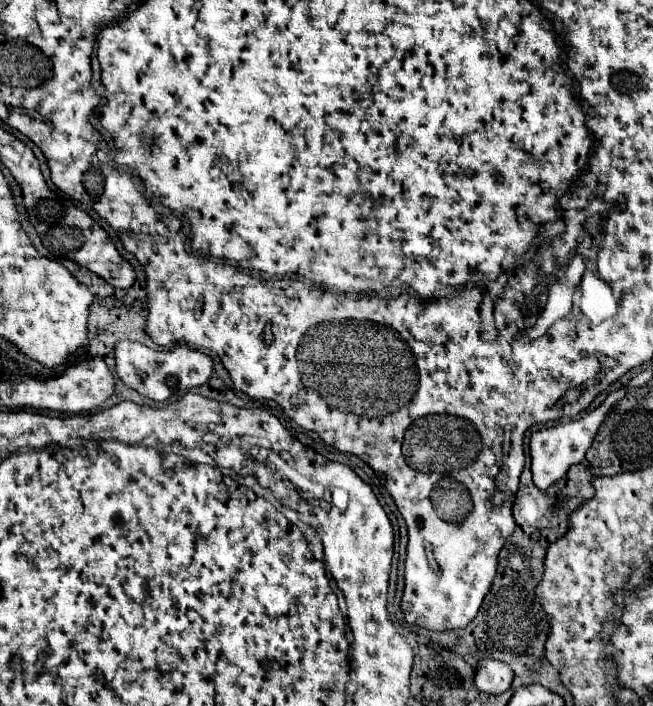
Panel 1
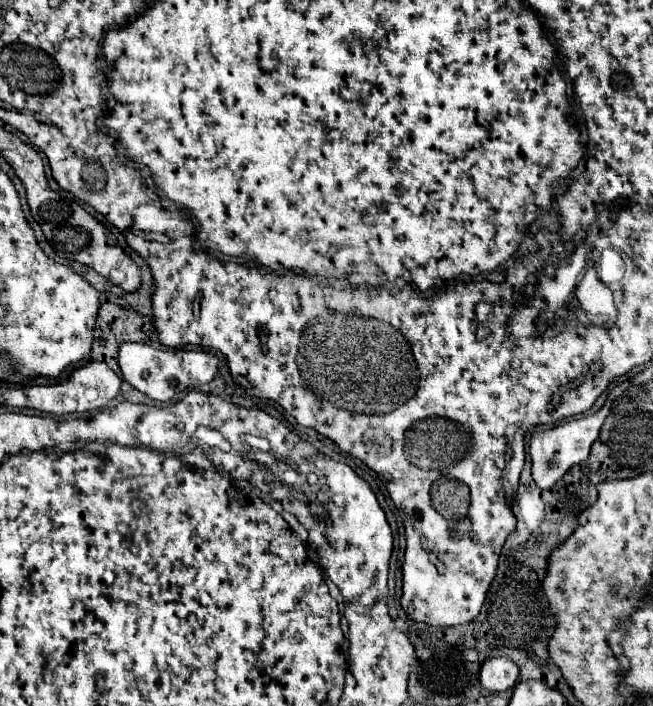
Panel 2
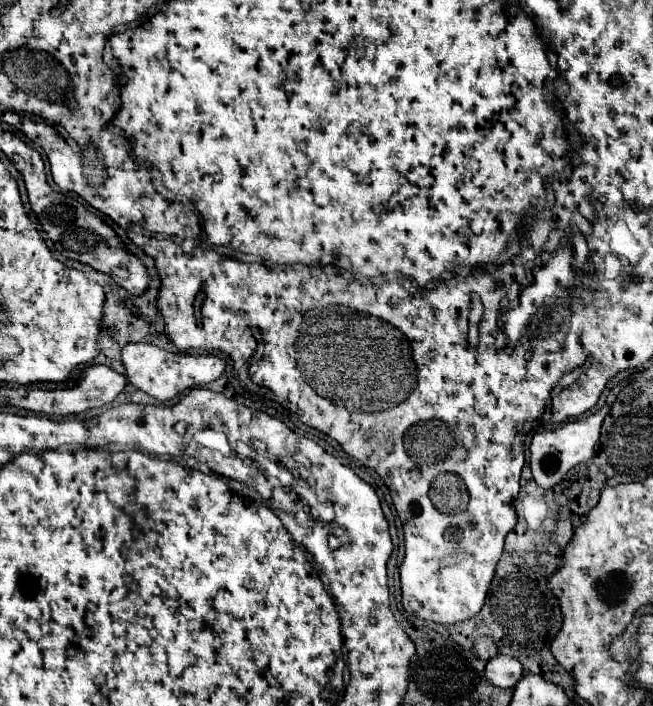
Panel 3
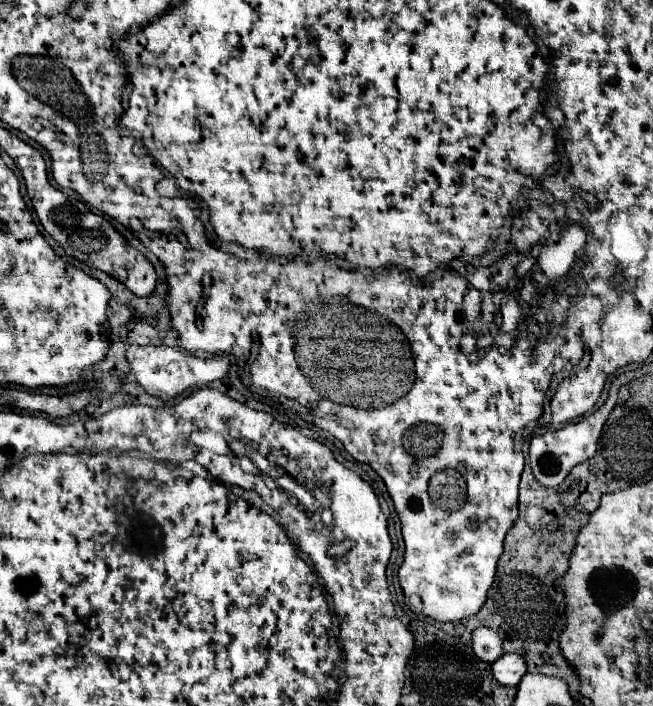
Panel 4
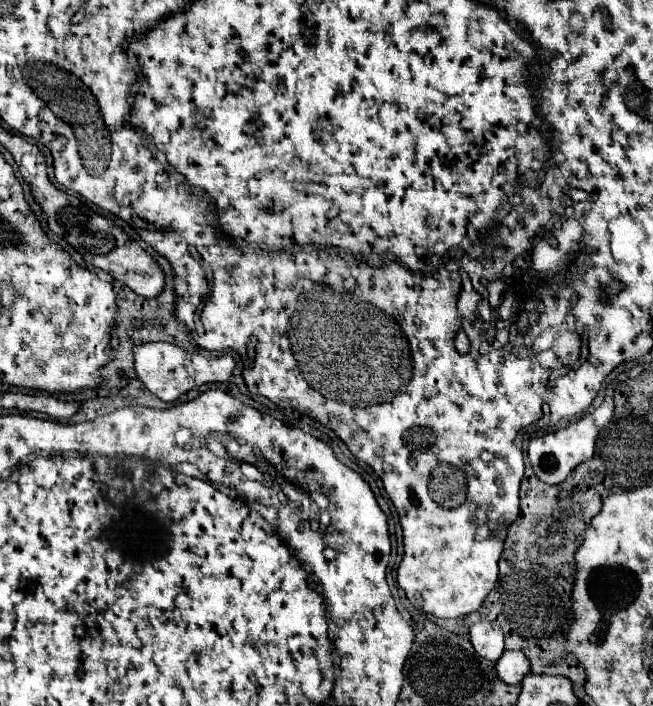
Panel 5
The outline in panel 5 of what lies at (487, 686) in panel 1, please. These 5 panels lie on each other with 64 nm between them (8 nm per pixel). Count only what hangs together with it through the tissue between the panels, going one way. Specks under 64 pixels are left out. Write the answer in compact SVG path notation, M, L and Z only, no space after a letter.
M506 650L496 664L496 674L506 684L520 684L526 674L530 674L530 662L518 650Z

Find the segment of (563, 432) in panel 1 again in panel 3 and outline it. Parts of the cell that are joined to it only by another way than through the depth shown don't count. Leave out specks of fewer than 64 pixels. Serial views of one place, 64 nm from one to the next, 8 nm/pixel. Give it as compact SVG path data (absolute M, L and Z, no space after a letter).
M612 398L606 402L604 408L586 416L584 420L574 420L574 422L564 424L558 430L534 434L532 444L530 444L530 468L532 468L532 476L538 486L542 488L556 486L568 474L568 470L572 470L580 462L588 462L594 456L594 446L600 438L600 426L606 414L610 412L610 406L612 406Z

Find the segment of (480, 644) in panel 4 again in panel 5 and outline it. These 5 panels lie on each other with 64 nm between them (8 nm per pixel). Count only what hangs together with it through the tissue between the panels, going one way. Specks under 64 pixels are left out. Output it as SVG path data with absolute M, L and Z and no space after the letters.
M480 620L470 626L470 642L474 650L492 662L496 662L504 652L504 632L496 622Z

